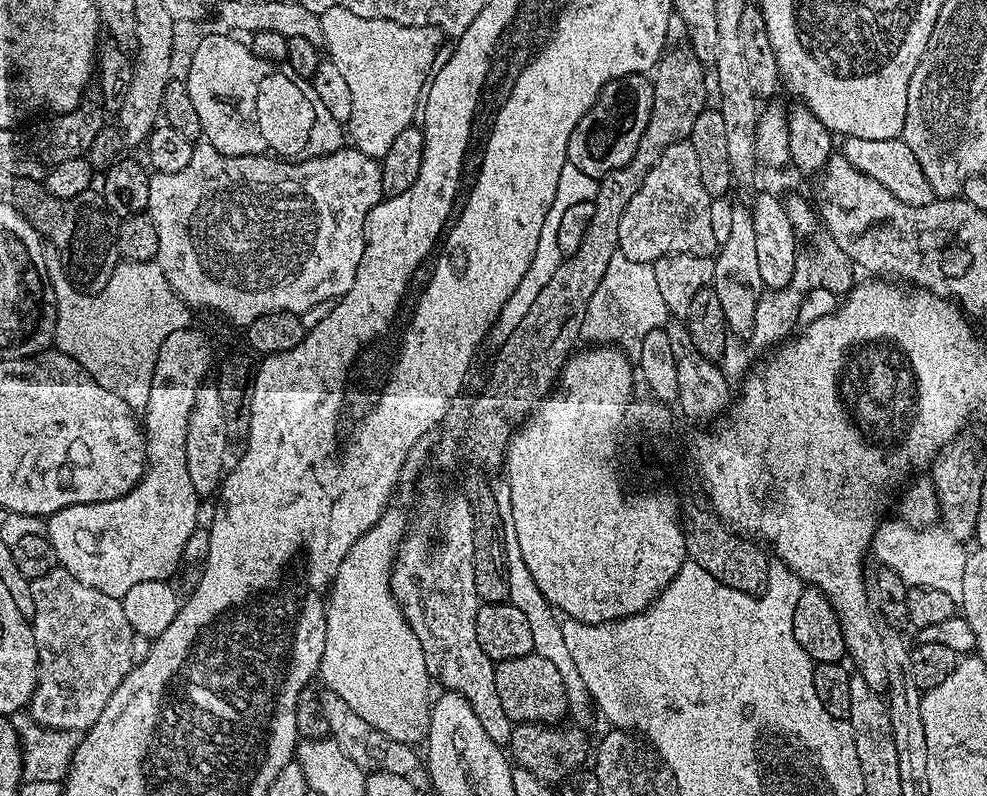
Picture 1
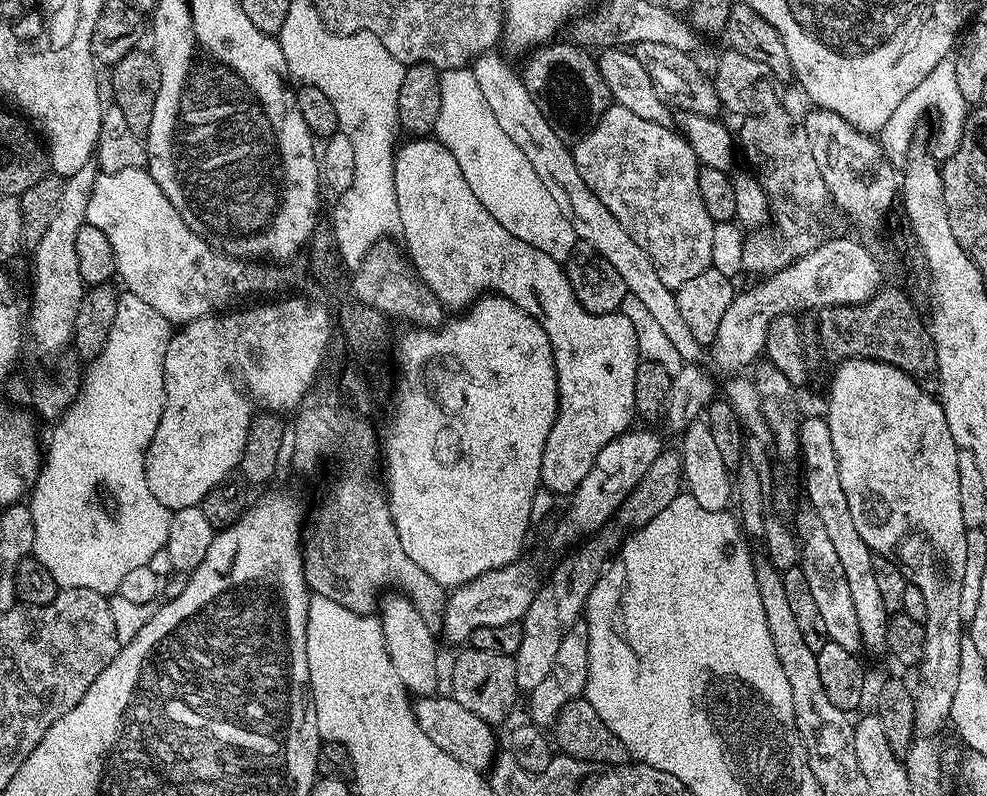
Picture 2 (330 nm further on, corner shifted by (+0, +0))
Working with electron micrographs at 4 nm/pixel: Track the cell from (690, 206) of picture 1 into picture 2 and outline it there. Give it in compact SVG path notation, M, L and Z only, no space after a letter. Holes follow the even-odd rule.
M612 102L575 144L571 154L582 182L622 222L626 234L650 254L658 278L668 288L680 288L694 274L712 267L715 223L698 194L696 155L679 131L638 118Z

